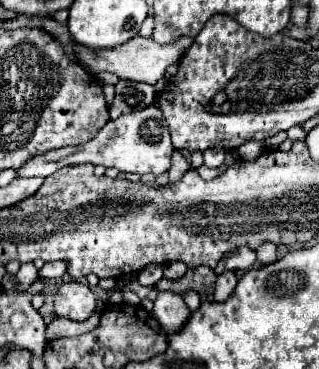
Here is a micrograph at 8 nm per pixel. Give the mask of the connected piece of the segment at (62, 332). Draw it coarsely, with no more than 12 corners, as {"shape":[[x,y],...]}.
{"shape":[[100,313],[84,321],[54,317],[46,339],[72,337],[92,331]]}

